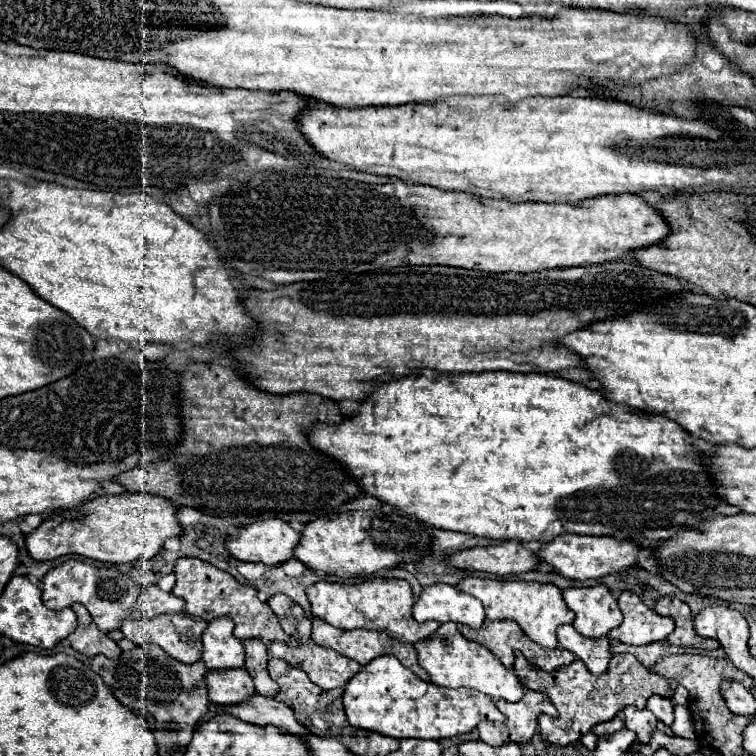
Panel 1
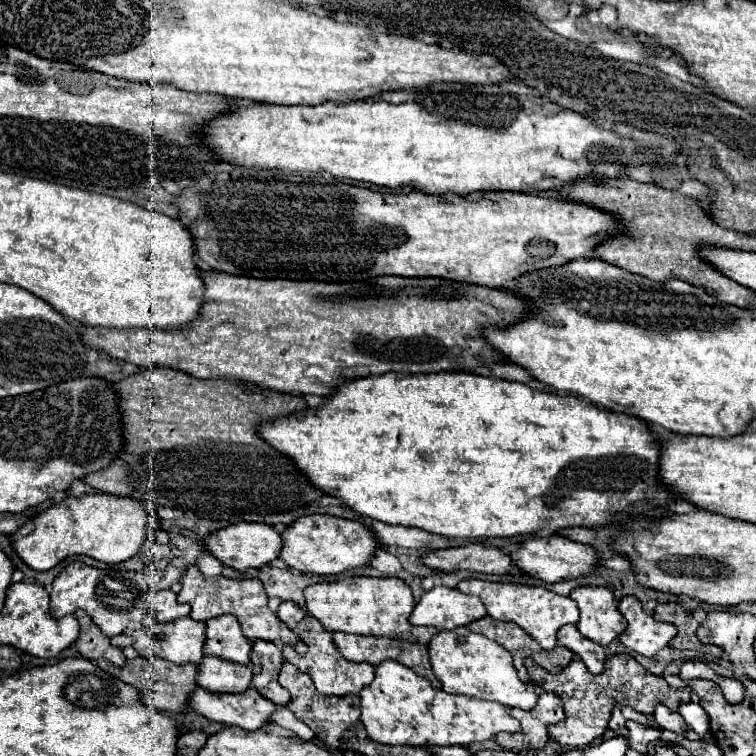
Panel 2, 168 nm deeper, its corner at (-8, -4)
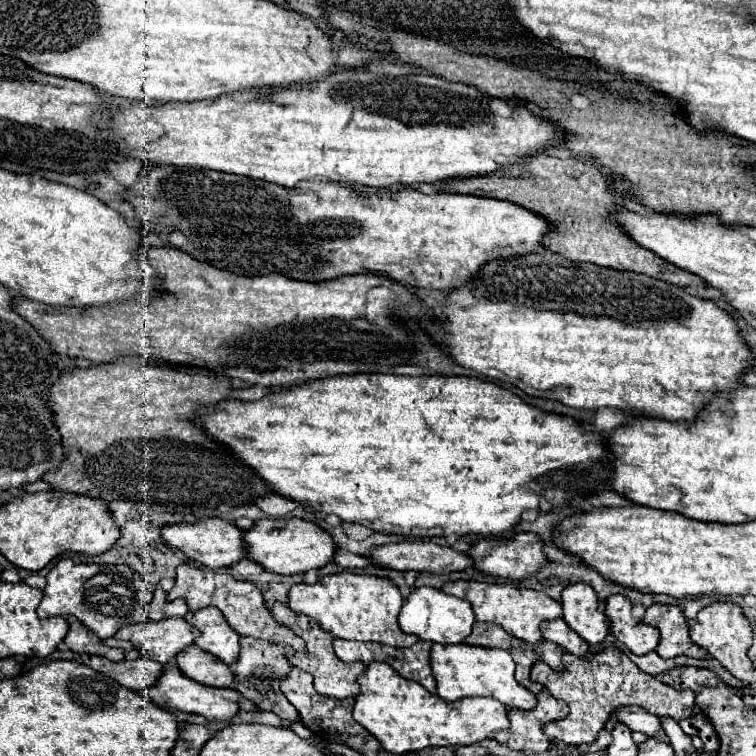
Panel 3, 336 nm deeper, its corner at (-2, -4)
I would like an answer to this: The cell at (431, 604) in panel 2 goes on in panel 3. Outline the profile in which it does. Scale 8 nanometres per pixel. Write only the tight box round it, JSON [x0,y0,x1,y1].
[398,587,474,645]

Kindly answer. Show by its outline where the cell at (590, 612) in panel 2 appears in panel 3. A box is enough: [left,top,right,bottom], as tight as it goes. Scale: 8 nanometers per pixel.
[562,585,610,645]

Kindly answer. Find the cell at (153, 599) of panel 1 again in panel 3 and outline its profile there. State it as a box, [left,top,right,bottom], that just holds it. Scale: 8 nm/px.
[148,585,188,621]

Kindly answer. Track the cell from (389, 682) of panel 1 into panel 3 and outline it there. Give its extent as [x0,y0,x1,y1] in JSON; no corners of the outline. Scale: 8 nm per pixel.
[354,663,510,755]

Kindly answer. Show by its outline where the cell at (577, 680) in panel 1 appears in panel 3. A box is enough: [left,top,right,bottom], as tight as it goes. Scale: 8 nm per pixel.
[532,647,694,745]

